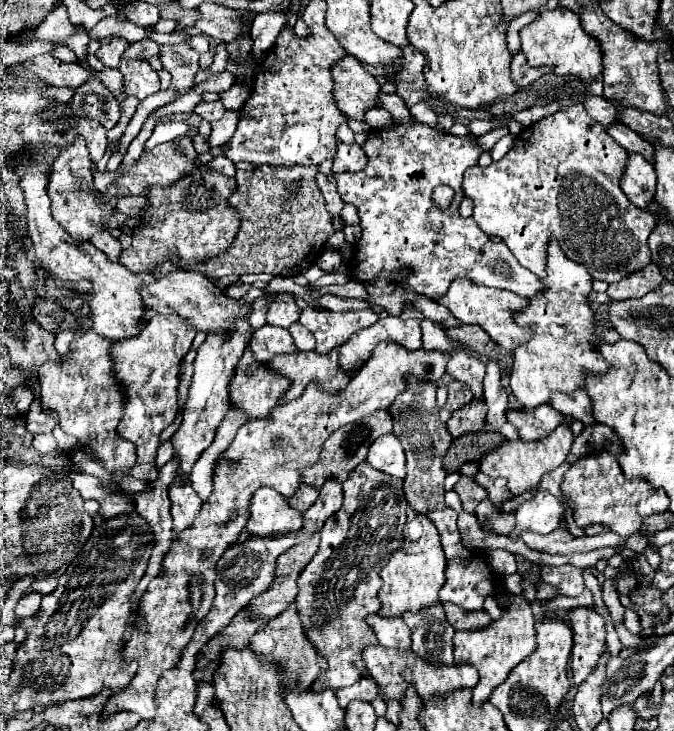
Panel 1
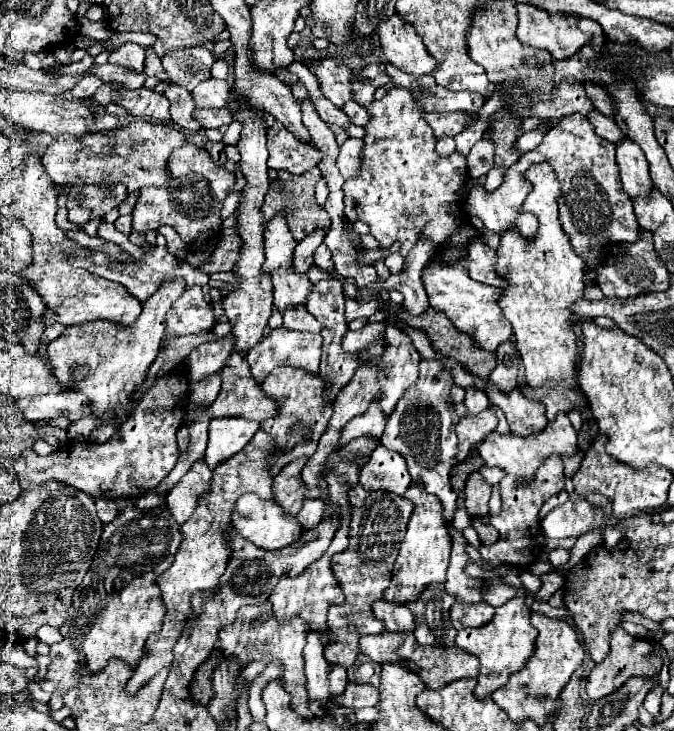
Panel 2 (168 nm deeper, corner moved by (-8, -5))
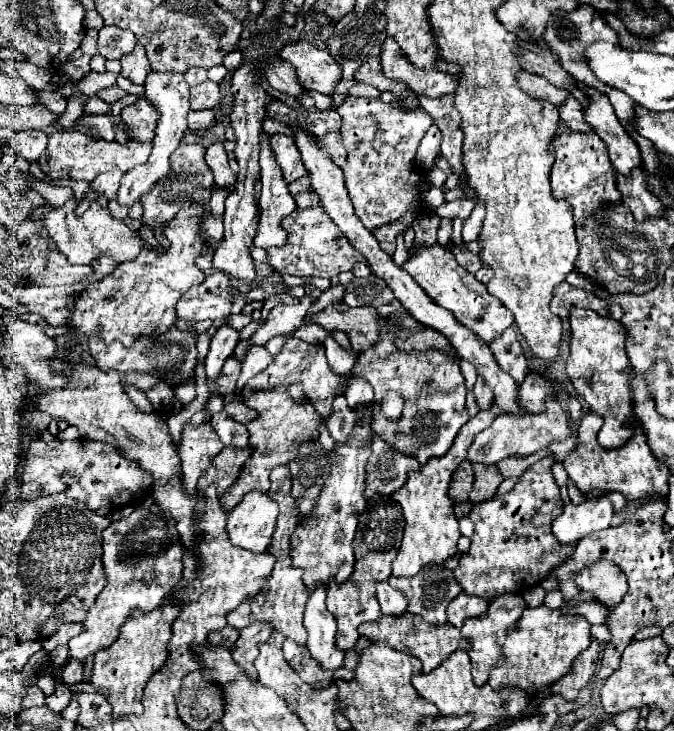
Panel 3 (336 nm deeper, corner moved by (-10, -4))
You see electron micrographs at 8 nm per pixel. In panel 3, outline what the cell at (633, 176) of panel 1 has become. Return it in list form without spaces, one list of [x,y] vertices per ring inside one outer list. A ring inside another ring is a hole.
[[[574,81],[574,85],[588,99],[588,103],[584,105],[584,121],[588,121],[588,125],[592,125],[592,131],[606,143],[610,161],[616,171],[622,175],[630,175],[630,171],[642,163],[636,141],[622,127],[604,93],[588,87],[582,81]]]

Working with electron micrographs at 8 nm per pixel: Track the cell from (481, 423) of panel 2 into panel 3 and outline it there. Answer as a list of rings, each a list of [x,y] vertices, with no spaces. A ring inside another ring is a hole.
[[[492,409],[480,411],[476,417],[472,417],[456,435],[450,451],[442,457],[432,457],[428,459],[428,463],[424,467],[420,467],[418,471],[408,473],[408,481],[404,483],[404,487],[396,493],[392,493],[394,501],[400,503],[404,519],[406,519],[406,529],[404,529],[404,539],[402,539],[402,547],[392,563],[392,575],[396,577],[414,577],[422,565],[434,561],[438,565],[446,563],[450,557],[454,557],[458,553],[456,549],[456,541],[460,539],[460,529],[458,529],[458,519],[454,515],[454,505],[448,497],[448,485],[452,479],[452,473],[456,471],[456,467],[466,459],[468,447],[472,445],[476,433],[480,433],[482,429],[486,429],[488,425],[492,425],[496,413]]]

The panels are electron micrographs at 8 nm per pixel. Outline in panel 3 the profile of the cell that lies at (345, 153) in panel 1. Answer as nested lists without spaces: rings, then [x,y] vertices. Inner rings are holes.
[[[326,133],[326,135],[318,137],[318,145],[328,153],[328,157],[332,157],[332,161],[338,167],[346,163],[346,153],[344,153],[344,147],[340,143],[340,133]]]

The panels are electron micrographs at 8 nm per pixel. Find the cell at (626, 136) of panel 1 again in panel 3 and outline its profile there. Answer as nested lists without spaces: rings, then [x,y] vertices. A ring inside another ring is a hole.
[[[568,97],[564,101],[564,105],[558,107],[558,111],[560,111],[560,119],[566,123],[568,129],[580,131],[580,133],[592,131],[590,125],[584,121],[584,109],[582,109],[582,105],[574,97]]]

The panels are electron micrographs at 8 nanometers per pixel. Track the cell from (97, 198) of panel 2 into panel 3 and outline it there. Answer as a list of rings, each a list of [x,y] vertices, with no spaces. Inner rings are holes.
[[[110,171],[110,173],[106,173],[106,175],[96,177],[96,179],[90,183],[90,187],[96,189],[98,193],[102,193],[102,195],[108,197],[108,199],[116,199],[116,197],[118,197],[118,187],[120,187],[122,175],[124,175],[122,171]]]

